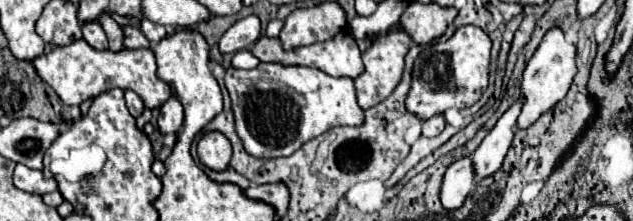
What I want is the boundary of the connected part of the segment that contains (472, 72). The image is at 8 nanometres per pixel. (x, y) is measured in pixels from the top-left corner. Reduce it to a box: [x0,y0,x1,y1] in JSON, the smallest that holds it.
[405,26,491,120]

